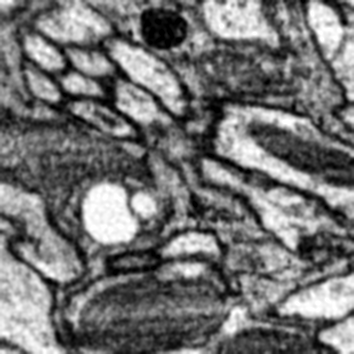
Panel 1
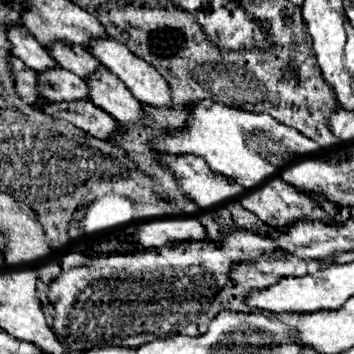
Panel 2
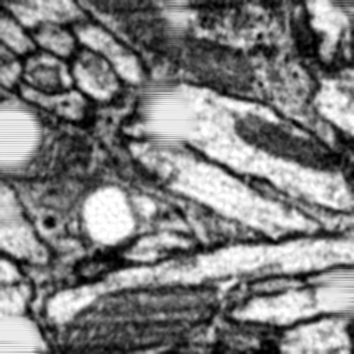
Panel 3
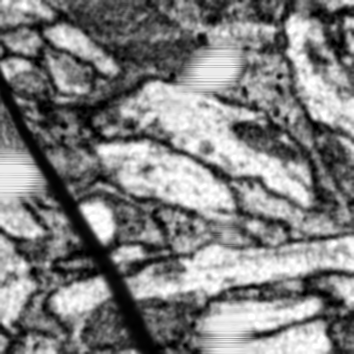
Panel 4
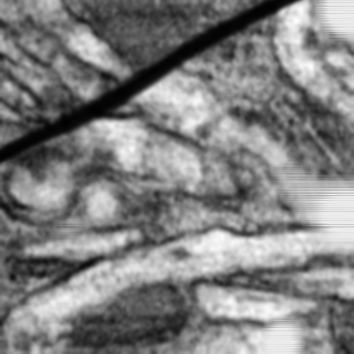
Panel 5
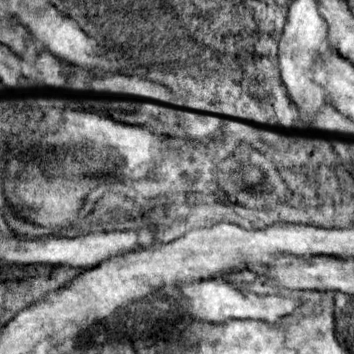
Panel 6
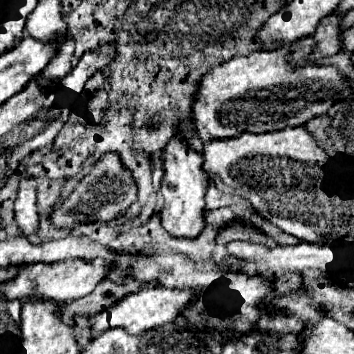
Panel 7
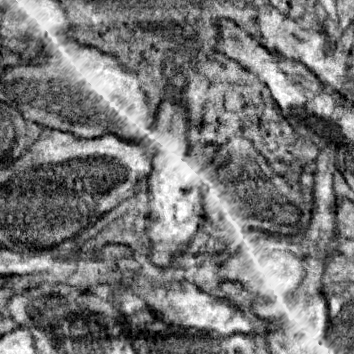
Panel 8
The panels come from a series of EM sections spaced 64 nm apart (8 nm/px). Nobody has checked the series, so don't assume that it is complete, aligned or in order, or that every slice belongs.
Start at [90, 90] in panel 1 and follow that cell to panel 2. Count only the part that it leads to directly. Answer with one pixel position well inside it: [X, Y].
[60, 86]

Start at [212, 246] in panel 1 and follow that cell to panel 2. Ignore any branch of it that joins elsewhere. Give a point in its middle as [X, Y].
[177, 228]

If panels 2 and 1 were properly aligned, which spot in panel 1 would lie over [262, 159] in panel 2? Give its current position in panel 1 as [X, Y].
[257, 145]

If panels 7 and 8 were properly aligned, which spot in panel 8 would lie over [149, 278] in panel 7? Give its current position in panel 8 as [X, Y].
[208, 282]

